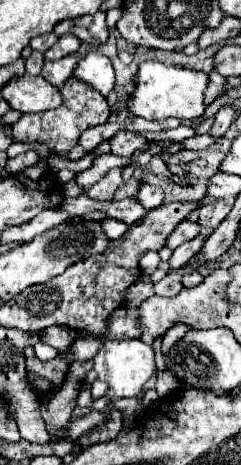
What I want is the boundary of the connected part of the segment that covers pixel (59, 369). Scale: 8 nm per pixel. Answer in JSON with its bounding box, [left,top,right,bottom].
[27,357,69,387]

